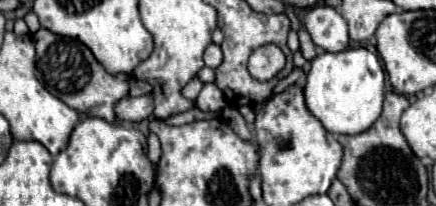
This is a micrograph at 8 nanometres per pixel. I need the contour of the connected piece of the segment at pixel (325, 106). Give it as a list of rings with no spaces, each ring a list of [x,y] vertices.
[[[351,47],[341,53],[321,53],[311,61],[305,83],[305,103],[329,133],[357,135],[369,129],[381,115],[383,95],[383,67],[379,63],[379,57],[365,47]]]

